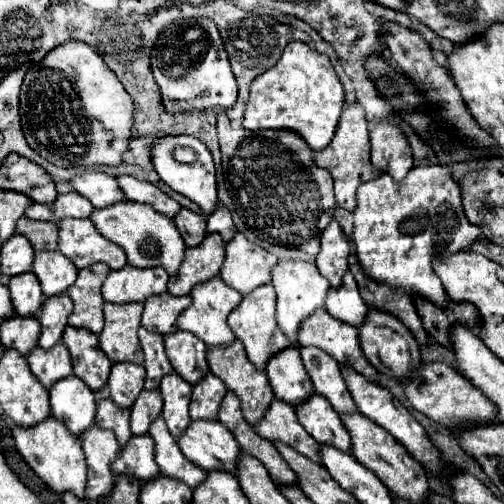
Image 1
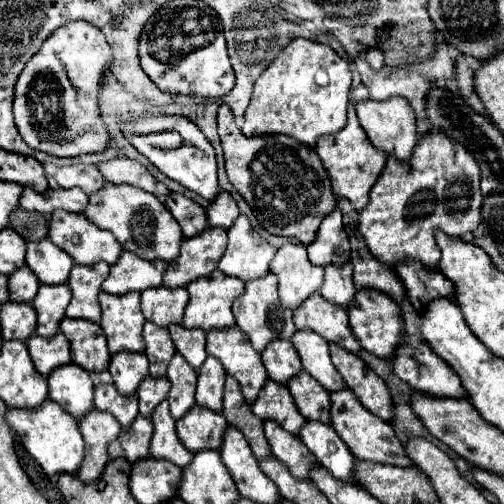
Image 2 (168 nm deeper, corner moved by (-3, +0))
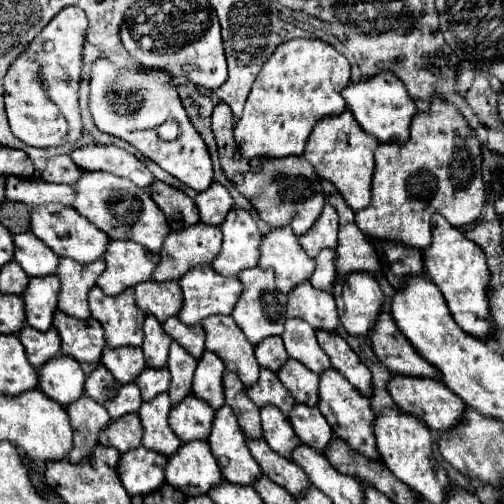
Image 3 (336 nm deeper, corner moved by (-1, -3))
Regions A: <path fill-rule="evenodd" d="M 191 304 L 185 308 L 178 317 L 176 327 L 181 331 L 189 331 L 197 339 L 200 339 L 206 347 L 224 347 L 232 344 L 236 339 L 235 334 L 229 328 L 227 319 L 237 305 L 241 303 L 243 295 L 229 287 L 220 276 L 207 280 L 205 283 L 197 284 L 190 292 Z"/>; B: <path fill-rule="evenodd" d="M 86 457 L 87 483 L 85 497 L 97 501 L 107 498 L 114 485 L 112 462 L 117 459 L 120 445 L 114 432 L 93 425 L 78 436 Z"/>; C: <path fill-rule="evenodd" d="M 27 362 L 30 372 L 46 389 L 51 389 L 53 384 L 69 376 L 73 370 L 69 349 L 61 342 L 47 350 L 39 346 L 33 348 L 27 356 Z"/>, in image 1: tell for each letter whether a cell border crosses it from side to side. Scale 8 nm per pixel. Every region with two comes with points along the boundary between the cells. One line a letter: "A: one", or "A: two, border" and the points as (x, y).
A: one
B: one
C: one

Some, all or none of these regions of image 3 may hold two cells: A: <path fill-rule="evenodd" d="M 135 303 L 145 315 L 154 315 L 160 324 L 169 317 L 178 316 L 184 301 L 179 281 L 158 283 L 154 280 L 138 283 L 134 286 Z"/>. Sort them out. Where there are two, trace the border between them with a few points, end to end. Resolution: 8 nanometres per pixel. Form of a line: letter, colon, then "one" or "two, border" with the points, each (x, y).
A: one

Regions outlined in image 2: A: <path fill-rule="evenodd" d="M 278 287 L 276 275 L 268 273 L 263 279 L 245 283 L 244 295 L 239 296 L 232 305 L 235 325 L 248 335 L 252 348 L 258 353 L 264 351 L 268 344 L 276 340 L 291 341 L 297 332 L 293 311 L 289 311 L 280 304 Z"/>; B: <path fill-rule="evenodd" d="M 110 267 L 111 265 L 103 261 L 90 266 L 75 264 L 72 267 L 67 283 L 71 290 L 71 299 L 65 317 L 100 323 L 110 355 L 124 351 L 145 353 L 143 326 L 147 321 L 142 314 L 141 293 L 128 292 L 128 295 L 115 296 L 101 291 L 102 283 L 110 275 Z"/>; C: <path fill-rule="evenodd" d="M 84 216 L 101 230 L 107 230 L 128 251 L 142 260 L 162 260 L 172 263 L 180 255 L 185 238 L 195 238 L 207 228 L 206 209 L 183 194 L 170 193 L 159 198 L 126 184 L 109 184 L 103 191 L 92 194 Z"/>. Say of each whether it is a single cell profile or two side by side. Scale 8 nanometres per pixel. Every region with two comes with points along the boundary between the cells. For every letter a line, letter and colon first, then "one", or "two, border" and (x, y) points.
A: one
B: two, border (100, 290), (97, 296), (100, 307), (100, 322)
C: two, border (162, 198), (164, 206), (179, 225), (185, 237)

